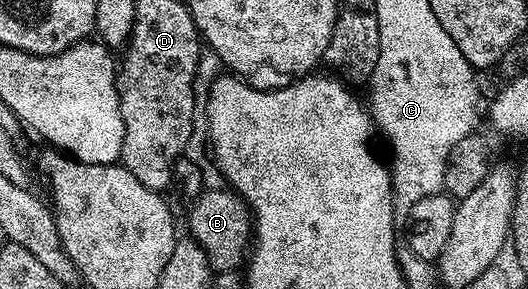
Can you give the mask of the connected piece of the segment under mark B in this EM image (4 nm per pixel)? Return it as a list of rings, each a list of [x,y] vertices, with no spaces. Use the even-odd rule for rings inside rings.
[[[206,188],[196,201],[192,202],[189,213],[189,229],[192,240],[196,241],[205,250],[209,259],[210,270],[217,273],[231,273],[238,267],[237,264],[244,262],[247,257],[247,250],[251,245],[251,234],[253,232],[253,215],[248,205],[228,188],[210,189]]]

